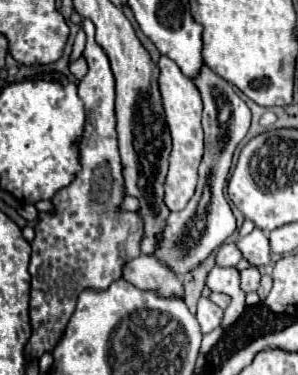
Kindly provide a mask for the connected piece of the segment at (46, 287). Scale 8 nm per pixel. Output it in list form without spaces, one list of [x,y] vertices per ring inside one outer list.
[[[89,18],[81,22],[81,28],[87,34],[87,46],[83,56],[87,58],[89,72],[79,82],[79,96],[85,102],[87,108],[87,126],[83,140],[79,142],[81,152],[81,172],[77,174],[77,180],[69,188],[63,188],[53,198],[55,212],[53,214],[41,214],[35,224],[35,240],[31,244],[31,340],[25,346],[27,358],[41,358],[45,352],[53,350],[69,322],[69,316],[73,314],[77,296],[81,288],[107,288],[113,280],[121,278],[121,260],[125,256],[137,256],[141,252],[137,248],[137,240],[141,240],[141,220],[137,220],[137,212],[123,212],[119,210],[125,190],[121,180],[121,158],[117,148],[117,132],[115,132],[115,80],[109,66],[109,58],[105,50],[95,42],[95,26]]]

